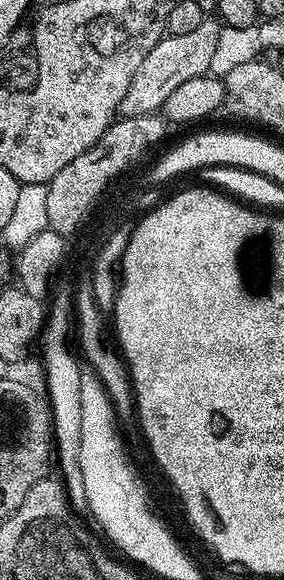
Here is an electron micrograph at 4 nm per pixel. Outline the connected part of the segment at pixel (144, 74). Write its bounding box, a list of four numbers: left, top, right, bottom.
[120,16,222,118]

